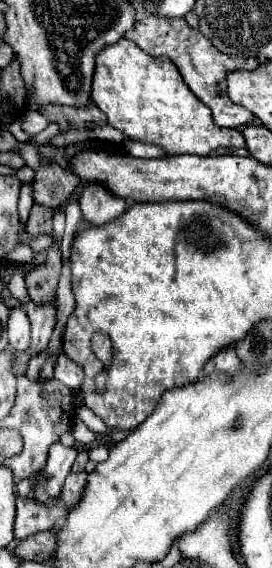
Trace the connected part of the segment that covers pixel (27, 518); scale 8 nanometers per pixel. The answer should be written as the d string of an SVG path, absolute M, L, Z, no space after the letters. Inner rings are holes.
M53 498L47 504L39 504L35 500L17 500L17 540L23 540L35 532L61 528L67 520L69 508L61 498Z

